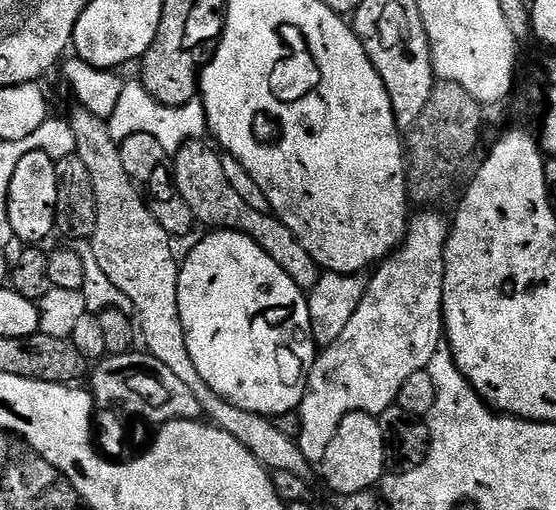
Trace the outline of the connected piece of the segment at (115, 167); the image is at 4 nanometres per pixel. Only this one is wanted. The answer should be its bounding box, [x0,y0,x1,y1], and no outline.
[68,109,312,480]

